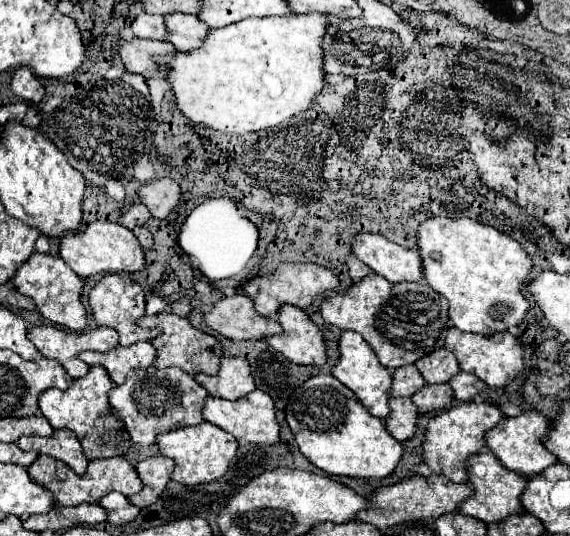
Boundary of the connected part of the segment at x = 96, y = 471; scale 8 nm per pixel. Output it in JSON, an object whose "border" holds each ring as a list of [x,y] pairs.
{"border":[[[39,454],[35,464],[27,466],[27,472],[31,476],[31,480],[35,480],[37,484],[45,486],[57,504],[61,506],[79,506],[83,502],[89,502],[89,504],[95,504],[99,502],[105,494],[109,492],[121,492],[123,496],[131,496],[131,494],[137,494],[143,484],[135,472],[135,468],[121,456],[117,458],[103,458],[103,460],[89,460],[89,466],[87,466],[87,472],[83,476],[77,476],[75,472],[71,472],[71,468],[57,460],[57,458],[51,458],[47,454]]]}

